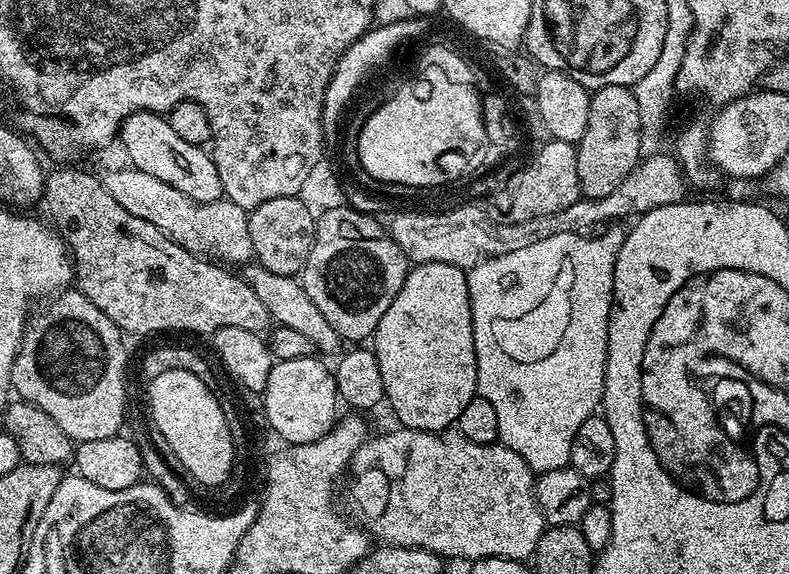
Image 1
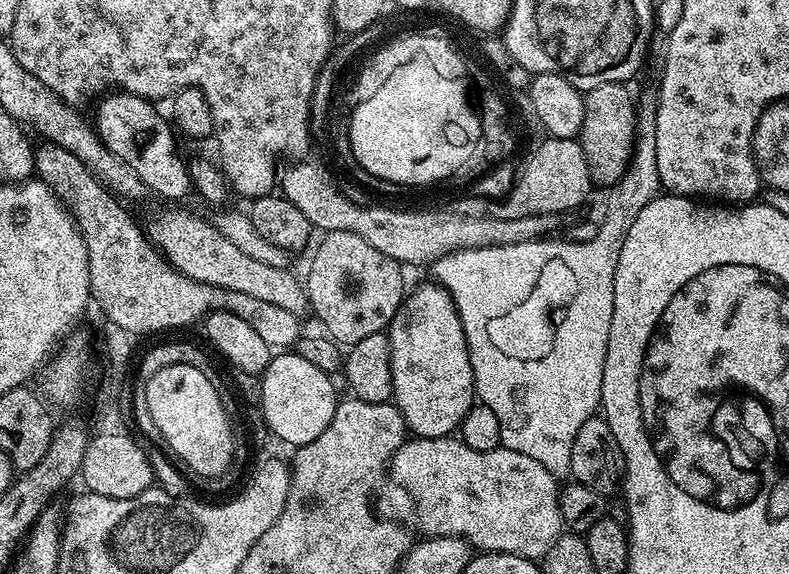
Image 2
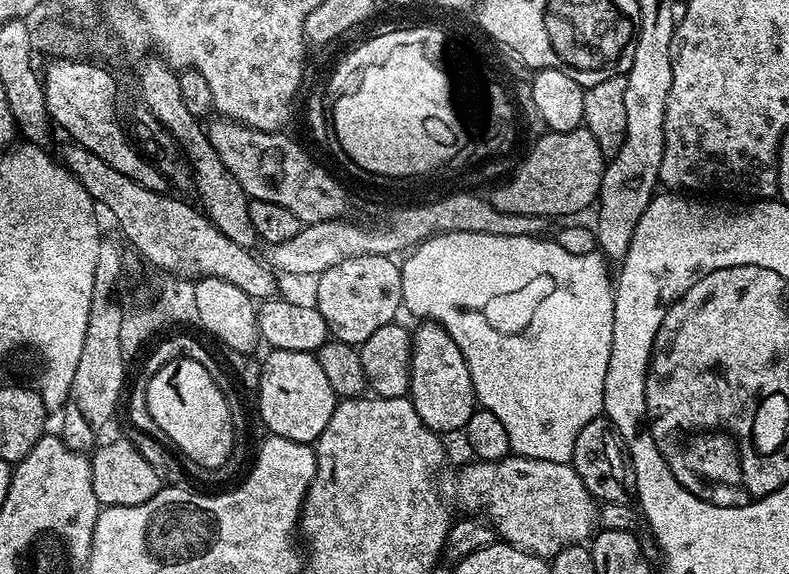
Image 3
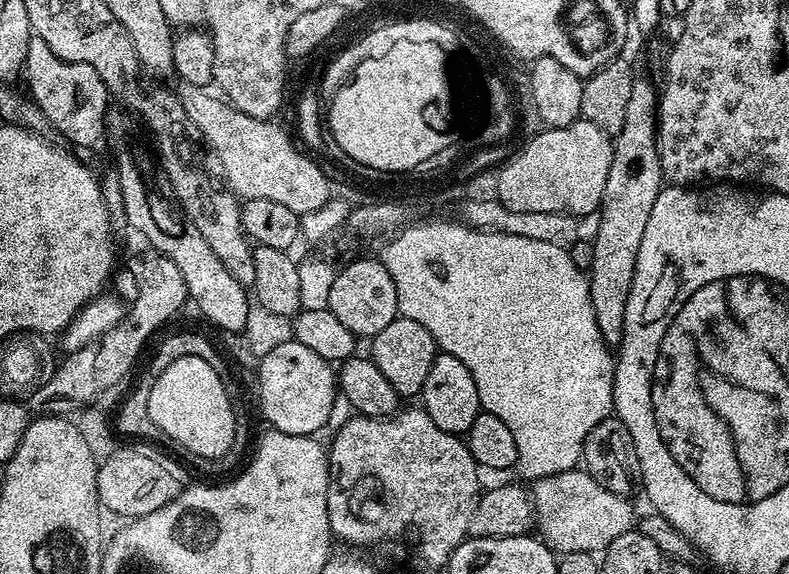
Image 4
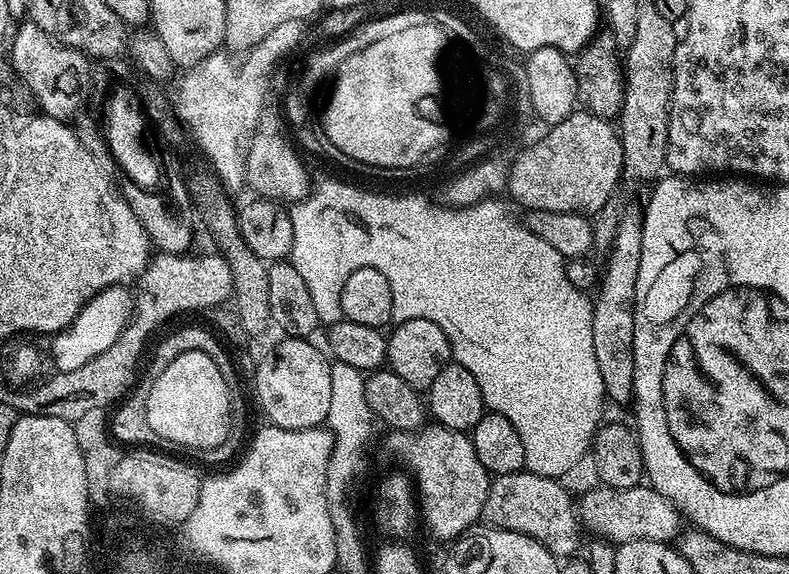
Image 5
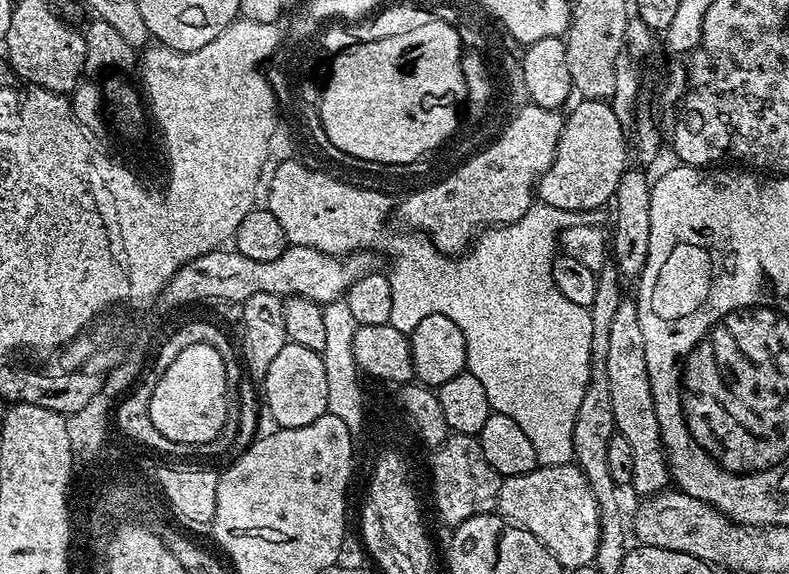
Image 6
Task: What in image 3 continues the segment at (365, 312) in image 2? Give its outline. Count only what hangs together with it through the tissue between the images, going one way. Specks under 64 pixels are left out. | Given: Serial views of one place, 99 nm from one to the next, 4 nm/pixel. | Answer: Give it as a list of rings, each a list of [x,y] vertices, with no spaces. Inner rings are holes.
[[[355,256],[330,266],[315,277],[314,306],[326,318],[331,339],[357,346],[366,342],[374,330],[393,323],[402,312],[402,274],[400,264],[390,256]]]

